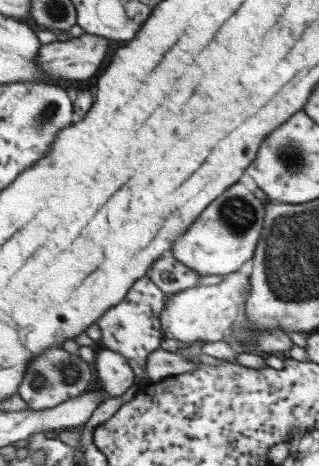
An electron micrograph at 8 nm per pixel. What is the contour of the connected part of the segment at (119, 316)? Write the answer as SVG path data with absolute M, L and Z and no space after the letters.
M142 277L132 286L124 301L116 305L116 308L108 309L108 313L104 313L104 317L98 321L97 325L102 330L101 342L109 349L120 351L130 361L137 377L147 377L146 360L162 346L162 339L165 338L160 314L164 310L167 296L150 277Z

